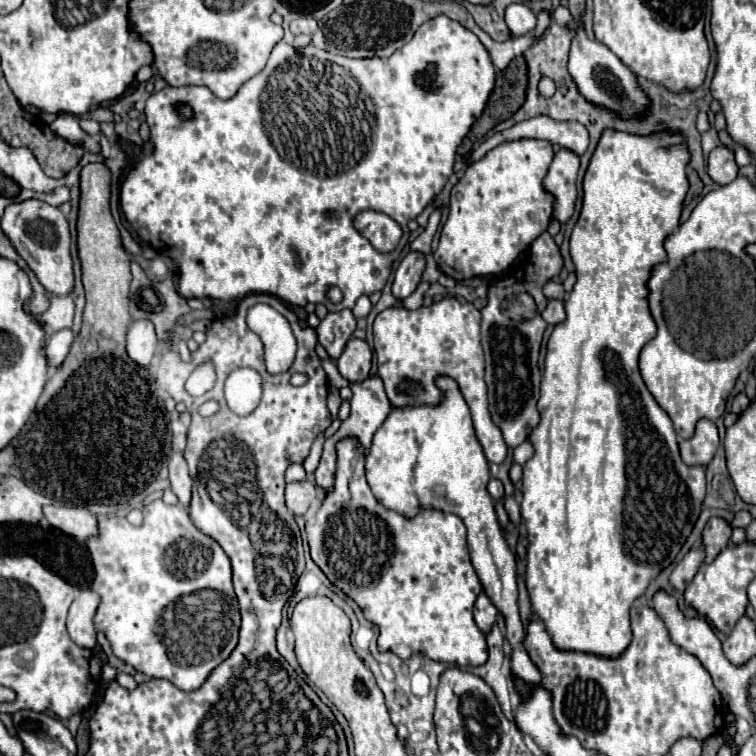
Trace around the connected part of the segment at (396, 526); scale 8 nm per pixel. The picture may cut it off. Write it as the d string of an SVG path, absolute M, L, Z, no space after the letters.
M346 438L342 442L338 442L336 446L336 452L338 452L338 470L336 470L336 484L334 484L334 490L322 500L320 504L320 510L316 514L316 520L306 524L306 534L308 534L308 544L310 544L310 554L312 554L312 560L324 570L324 574L340 588L344 590L350 598L356 600L356 604L364 610L364 616L376 624L380 628L380 636L378 636L378 648L380 650L392 650L394 654L398 654L400 658L408 658L412 656L414 652L426 652L428 658L432 660L438 660L438 662L452 662L452 664L458 664L458 666L480 666L488 660L488 644L486 644L486 634L476 626L476 620L474 620L474 602L482 590L482 584L480 584L480 578L472 566L472 560L470 560L470 550L468 550L468 538L466 538L466 526L464 522L454 516L454 514L444 514L444 512L438 512L438 510L420 510L414 518L404 518L384 506L380 506L364 478L364 450L362 446L352 440L352 438Z

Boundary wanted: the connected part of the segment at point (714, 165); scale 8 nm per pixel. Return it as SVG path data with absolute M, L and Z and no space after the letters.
M726 146L714 148L708 158L708 174L718 184L732 182L738 176L738 164L734 160L734 152Z

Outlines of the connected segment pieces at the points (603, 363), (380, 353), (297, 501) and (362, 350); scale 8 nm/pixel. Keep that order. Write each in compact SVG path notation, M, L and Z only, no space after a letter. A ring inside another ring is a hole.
M668 128L654 132L654 134L630 134L620 130L604 130L600 136L600 142L590 158L590 166L584 176L584 204L580 218L572 230L570 236L570 256L576 266L576 284L570 292L570 298L564 302L566 306L566 320L562 324L556 324L554 332L548 338L546 346L546 358L544 358L544 374L542 374L542 386L540 386L540 400L538 400L538 412L540 412L540 424L530 432L530 442L534 446L534 456L524 464L524 476L522 476L522 518L528 528L528 560L526 560L526 586L530 594L532 608L538 618L542 618L546 630L550 632L556 648L560 650L580 650L580 652L592 652L598 656L616 658L620 656L626 646L632 640L630 632L630 620L628 612L632 602L646 592L650 580L660 574L664 566L668 566L676 554L680 552L682 544L692 532L694 522L698 520L702 500L706 494L706 468L704 466L686 466L678 452L678 440L676 432L672 428L672 420L664 410L658 406L658 402L648 392L640 370L638 370L638 356L642 346L654 338L656 324L652 320L652 314L648 310L646 300L646 280L650 276L650 270L666 260L664 250L664 238L672 234L680 224L682 206L690 188L686 166L690 162L690 150L686 146L686 136L682 132L670 132Z
M444 298L418 310L388 308L374 320L374 352L378 360L378 376L384 382L392 408L438 406L444 400L444 392L436 386L436 380L440 376L456 380L460 394L470 408L476 438L482 444L488 462L504 462L508 446L504 444L500 428L488 414L488 386L484 382L484 350L480 342L480 310L474 304L460 304L456 298ZM446 342L450 342L448 348L444 346Z
M300 480L286 486L286 506L294 514L304 514L316 498L316 484L312 480Z
M350 338L348 346L344 348L344 354L340 354L340 358L336 360L336 366L346 380L362 382L364 378L368 378L370 362L372 362L372 352L366 340Z

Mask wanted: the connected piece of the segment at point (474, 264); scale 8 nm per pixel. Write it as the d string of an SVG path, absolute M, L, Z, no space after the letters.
M520 138L498 144L490 152L486 152L484 158L472 162L466 168L464 176L456 182L456 186L450 192L450 214L446 224L442 226L438 250L434 252L440 272L448 274L458 282L474 276L500 274L518 258L522 250L526 250L548 228L548 222L552 220L554 198L552 194L548 194L548 190L544 190L542 180L548 174L552 158L554 148L550 142Z

